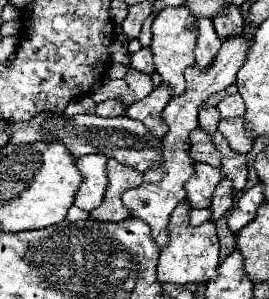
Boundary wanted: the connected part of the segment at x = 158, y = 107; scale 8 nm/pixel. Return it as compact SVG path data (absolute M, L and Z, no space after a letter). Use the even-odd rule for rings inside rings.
M161 83L145 99L131 103L127 109L127 117L139 119L141 123L145 123L149 127L149 131L153 131L153 135L163 137L167 133L167 125L161 119L161 111L165 109L165 105L169 103L171 97L173 97L171 87L167 83Z

